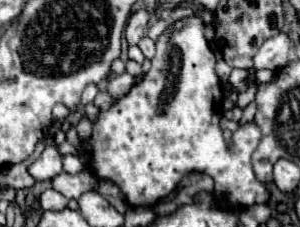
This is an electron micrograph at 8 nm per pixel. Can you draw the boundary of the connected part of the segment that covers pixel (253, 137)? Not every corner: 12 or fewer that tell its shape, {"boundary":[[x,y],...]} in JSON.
{"boundary":[[203,19],[157,41],[149,73],[65,137],[129,205],[201,171],[235,209],[269,203],[261,129],[219,127]]}

